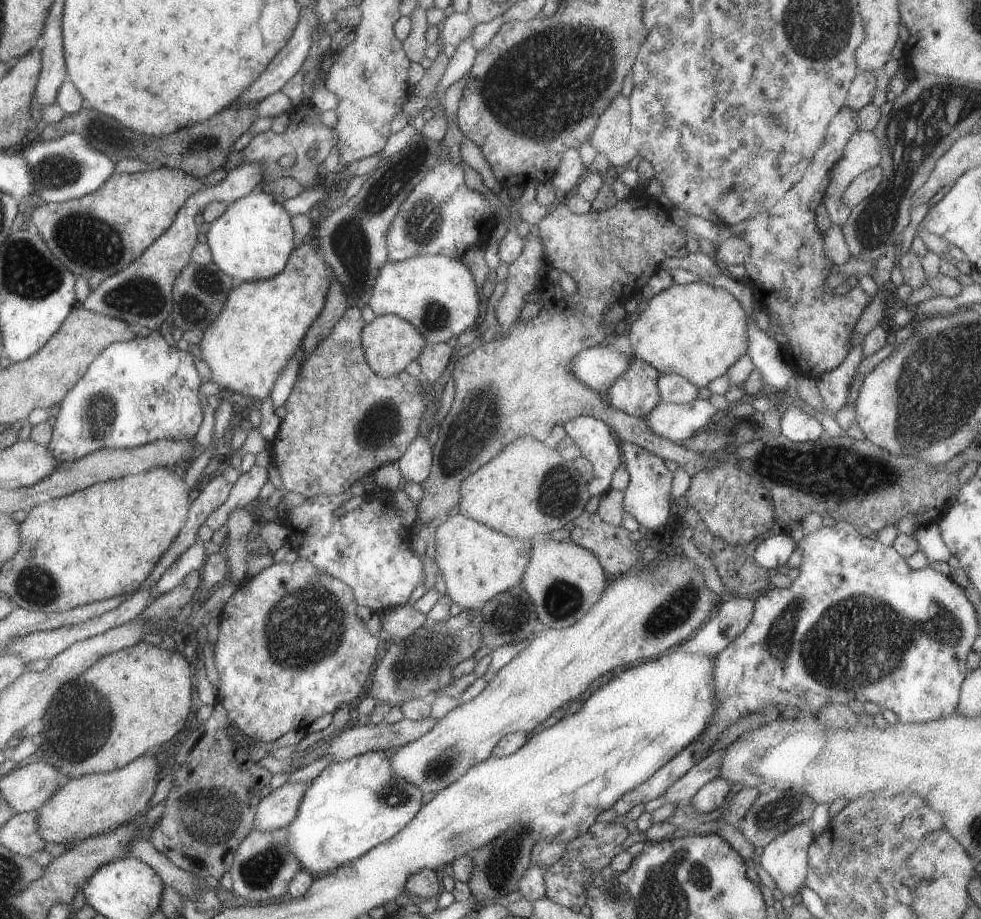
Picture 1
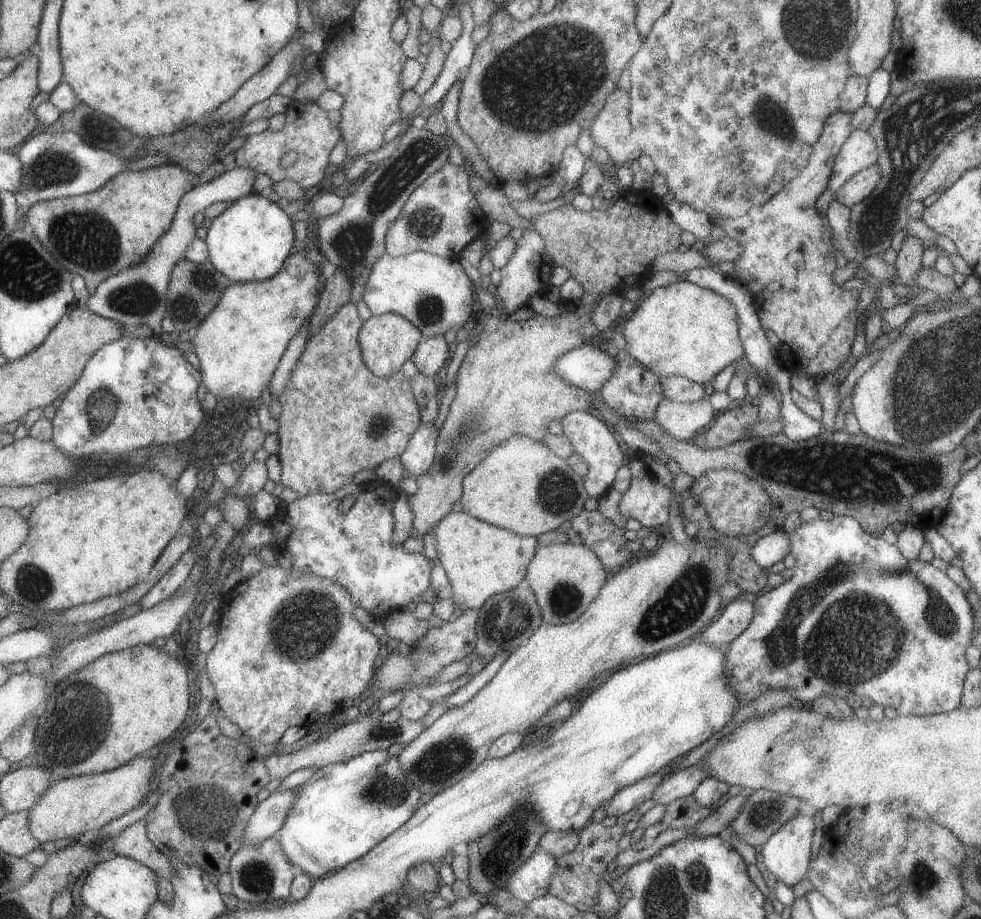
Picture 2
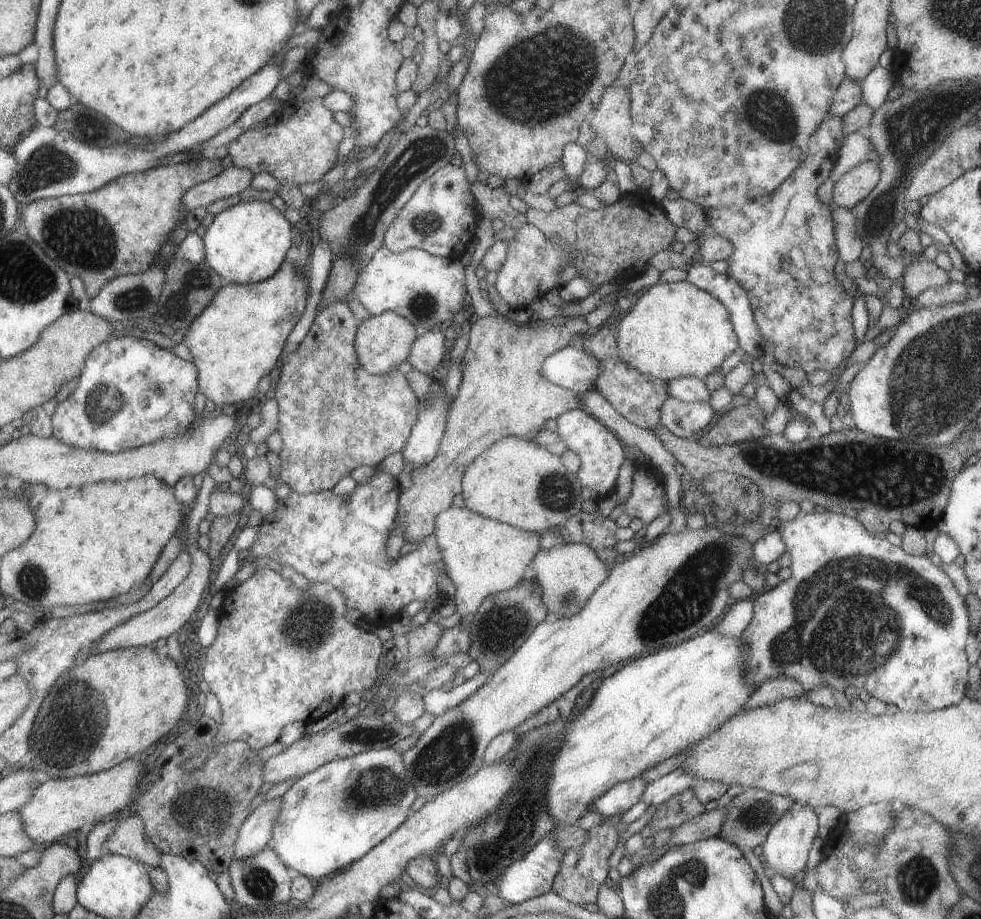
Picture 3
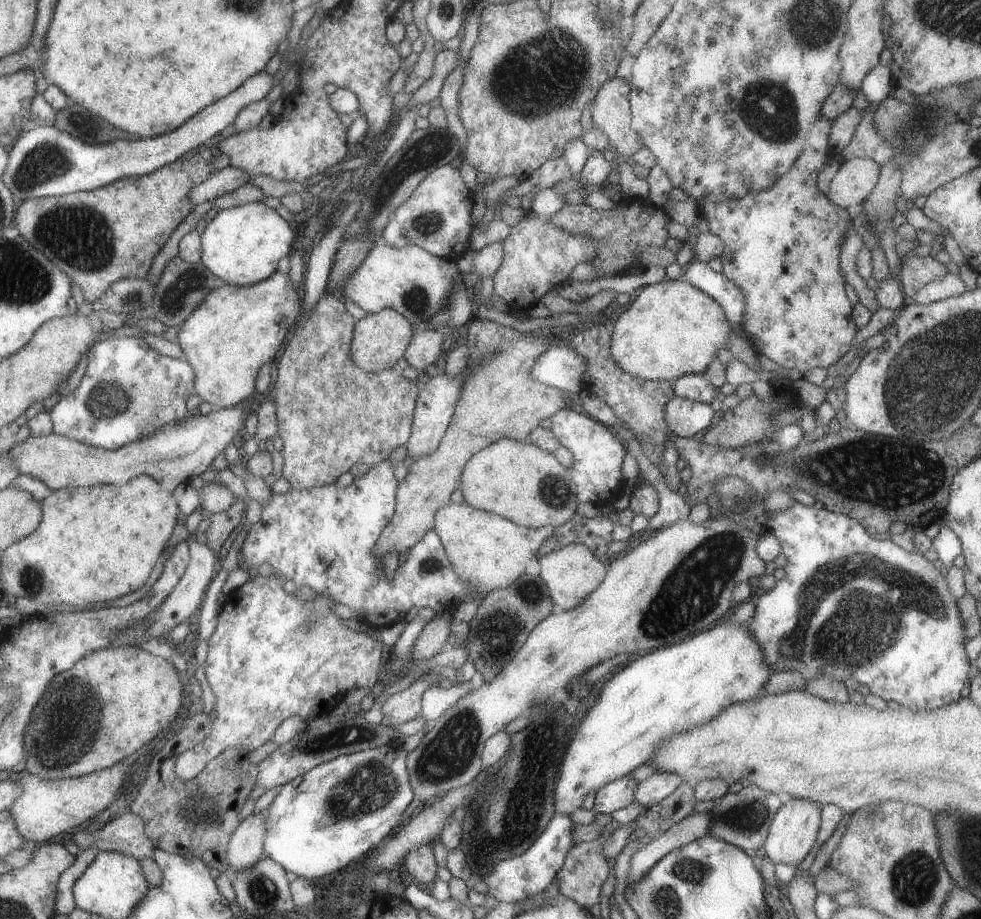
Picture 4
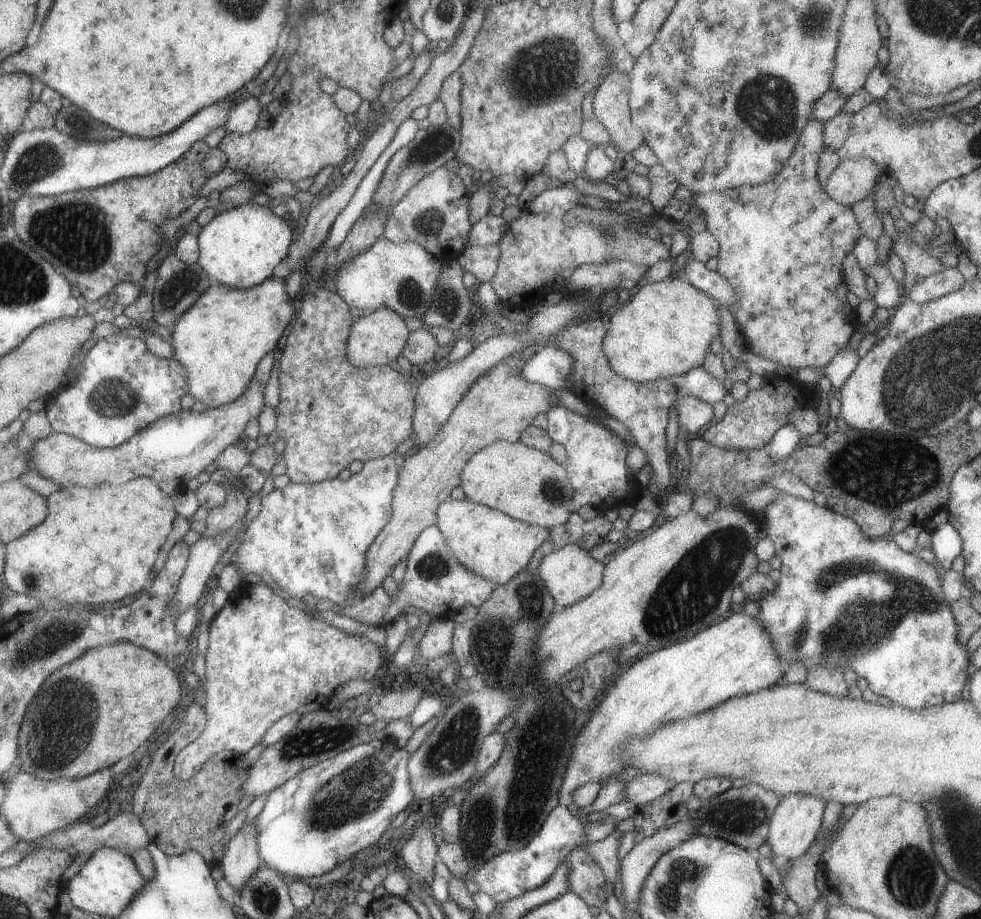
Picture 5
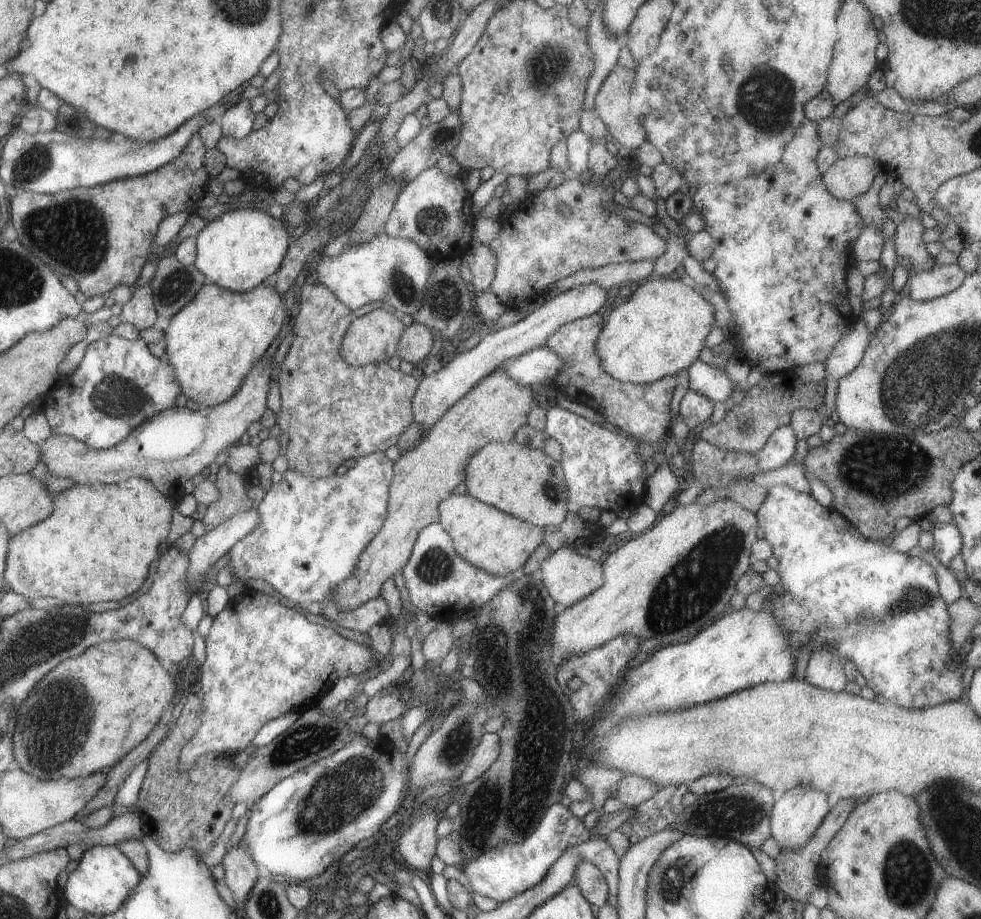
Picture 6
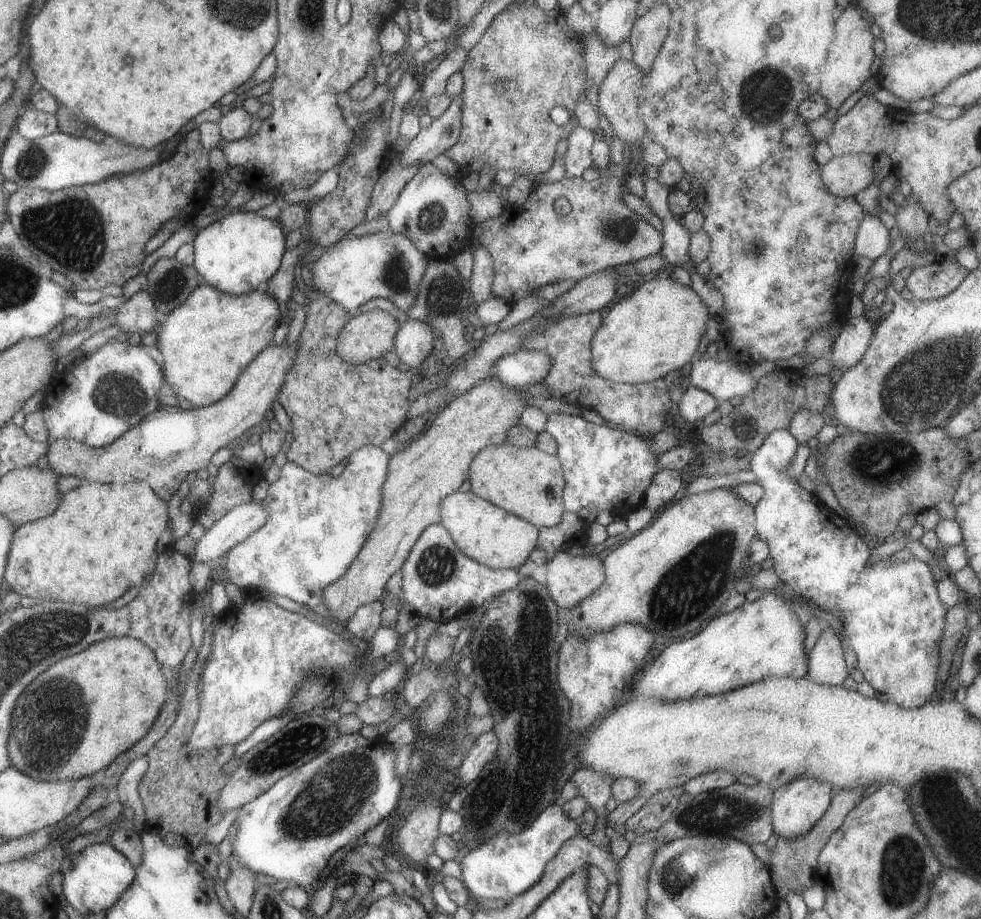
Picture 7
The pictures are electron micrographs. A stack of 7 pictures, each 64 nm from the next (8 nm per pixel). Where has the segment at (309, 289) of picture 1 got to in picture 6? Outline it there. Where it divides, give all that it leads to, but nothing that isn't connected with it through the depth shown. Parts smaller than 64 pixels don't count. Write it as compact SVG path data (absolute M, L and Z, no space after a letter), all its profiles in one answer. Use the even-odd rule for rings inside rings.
M206 282L195 293L189 304L185 304L164 329L162 339L165 344L165 361L173 368L173 378L179 386L179 391L187 399L193 400L199 406L212 407L229 400L247 372L257 364L277 334L287 313L283 295L273 286L258 284L247 292L231 292L215 284Z

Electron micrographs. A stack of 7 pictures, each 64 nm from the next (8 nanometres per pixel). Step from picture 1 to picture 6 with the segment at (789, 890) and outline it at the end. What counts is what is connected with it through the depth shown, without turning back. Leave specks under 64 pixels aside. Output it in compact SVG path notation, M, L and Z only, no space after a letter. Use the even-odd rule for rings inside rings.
M795 786L795 788L776 794L770 814L771 838L779 850L797 850L813 838L817 826L823 822L823 817L828 810L827 794L821 790L813 790L807 786Z

